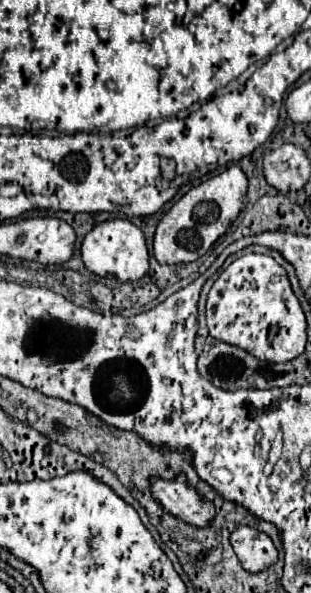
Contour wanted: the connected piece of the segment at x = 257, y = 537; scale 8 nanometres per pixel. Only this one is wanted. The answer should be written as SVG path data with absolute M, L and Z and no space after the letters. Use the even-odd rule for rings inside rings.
M237 527L237 531L229 535L229 541L247 573L265 571L277 561L277 549L271 539L253 527Z

